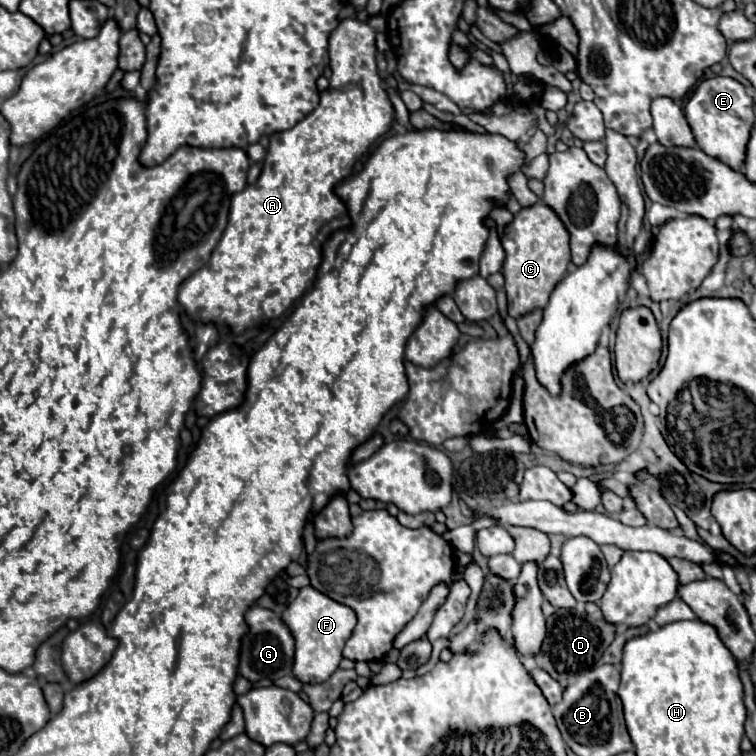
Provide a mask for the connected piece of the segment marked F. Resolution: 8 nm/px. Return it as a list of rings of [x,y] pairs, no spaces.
[[[308,585],[302,587],[294,603],[286,607],[286,611],[282,613],[282,621],[294,637],[294,677],[300,683],[324,683],[342,661],[342,647],[352,635],[356,623],[354,611]]]

